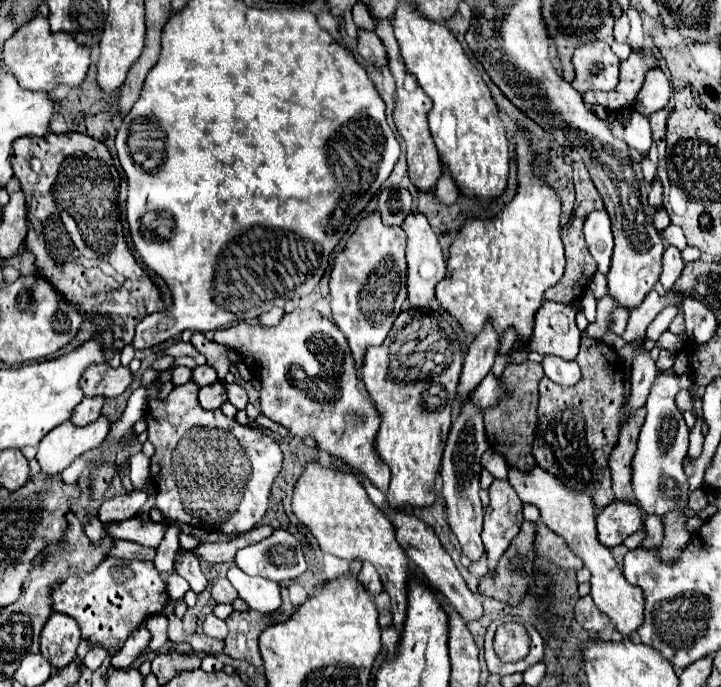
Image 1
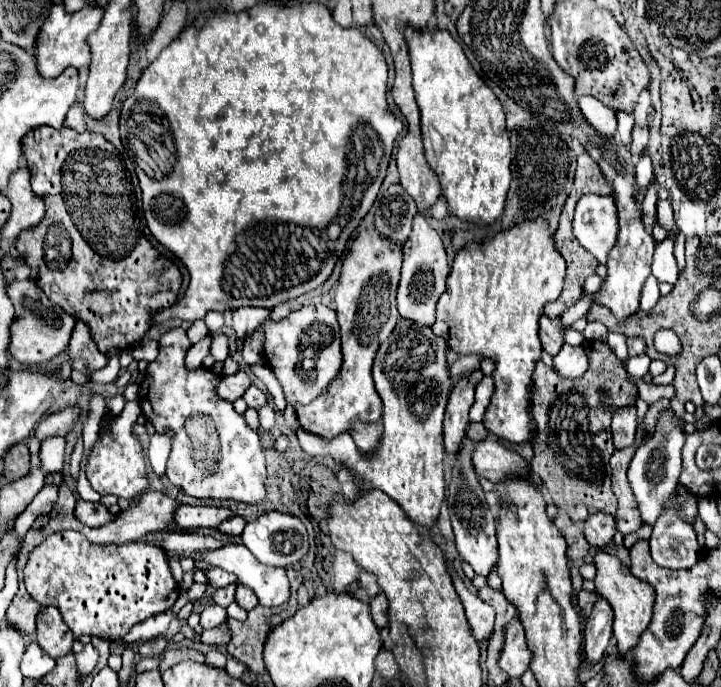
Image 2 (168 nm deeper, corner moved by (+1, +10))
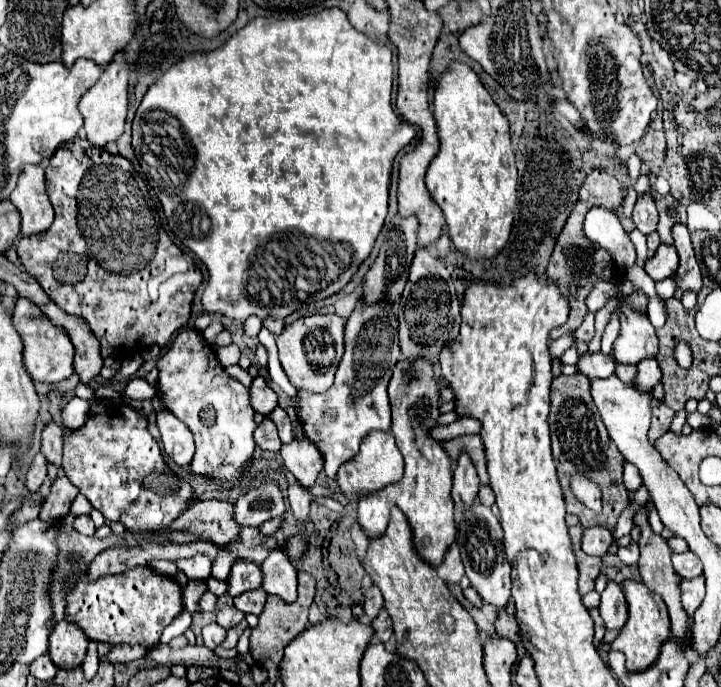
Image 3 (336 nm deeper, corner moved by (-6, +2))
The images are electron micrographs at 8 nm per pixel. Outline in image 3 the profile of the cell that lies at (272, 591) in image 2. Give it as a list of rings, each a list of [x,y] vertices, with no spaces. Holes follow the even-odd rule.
[[[272,550],[270,556],[260,564],[262,570],[262,590],[266,594],[276,594],[284,602],[296,600],[296,568],[280,550]]]

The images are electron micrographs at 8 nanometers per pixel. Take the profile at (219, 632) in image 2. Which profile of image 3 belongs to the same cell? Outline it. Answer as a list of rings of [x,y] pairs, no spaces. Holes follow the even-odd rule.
[[[244,624],[230,628],[228,634],[226,634],[226,638],[224,638],[224,642],[220,644],[220,648],[224,648],[224,650],[232,650],[232,648],[236,648],[236,642],[238,642],[240,634],[242,634],[246,628],[248,628],[248,626],[244,626]]]

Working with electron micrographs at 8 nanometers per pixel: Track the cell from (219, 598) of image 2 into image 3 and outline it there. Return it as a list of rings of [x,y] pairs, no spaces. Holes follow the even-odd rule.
[[[222,606],[222,608],[218,608],[218,614],[216,616],[218,616],[216,622],[220,626],[224,626],[226,630],[232,628],[232,626],[236,626],[236,624],[240,624],[244,620],[244,612],[236,610],[234,606]]]

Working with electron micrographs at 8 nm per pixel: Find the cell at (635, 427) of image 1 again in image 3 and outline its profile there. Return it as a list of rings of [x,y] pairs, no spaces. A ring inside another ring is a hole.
[[[642,506],[636,514],[634,514],[634,526],[640,530],[640,560],[638,560],[638,566],[640,566],[640,576],[642,576],[642,582],[656,594],[662,596],[662,600],[666,602],[668,606],[668,612],[670,612],[670,620],[672,620],[672,634],[676,638],[686,638],[690,634],[690,628],[692,628],[692,620],[688,618],[688,614],[684,612],[682,604],[680,604],[680,588],[676,586],[676,582],[680,582],[680,576],[672,570],[672,562],[670,562],[670,548],[666,548],[666,540],[652,532],[650,524],[648,524],[648,516],[646,516],[646,508]]]

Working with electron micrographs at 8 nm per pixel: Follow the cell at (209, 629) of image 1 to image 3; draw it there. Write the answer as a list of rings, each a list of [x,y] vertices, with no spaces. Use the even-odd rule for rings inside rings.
[[[212,622],[212,624],[208,624],[208,626],[202,628],[204,646],[210,648],[210,650],[214,650],[216,646],[220,646],[222,640],[224,640],[224,636],[226,636],[226,628],[222,628],[222,626],[216,624],[216,622]]]

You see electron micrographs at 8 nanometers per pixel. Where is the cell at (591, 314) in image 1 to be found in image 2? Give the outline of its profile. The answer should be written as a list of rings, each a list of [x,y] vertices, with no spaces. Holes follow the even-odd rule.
[[[589,322],[587,328],[585,328],[585,332],[583,332],[583,336],[585,336],[587,342],[591,342],[591,340],[607,342],[607,334],[609,334],[609,332],[607,332],[605,324],[601,324],[601,322]]]

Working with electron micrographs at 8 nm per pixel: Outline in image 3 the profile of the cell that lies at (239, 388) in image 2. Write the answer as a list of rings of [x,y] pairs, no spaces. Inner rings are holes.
[[[262,376],[252,380],[248,394],[250,394],[250,406],[260,414],[268,414],[268,410],[274,410],[276,404],[278,404],[274,390],[264,382]]]

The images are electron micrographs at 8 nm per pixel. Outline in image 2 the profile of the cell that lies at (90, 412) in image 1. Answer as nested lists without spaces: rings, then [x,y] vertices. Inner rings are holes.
[[[71,406],[71,408],[65,408],[61,412],[55,412],[51,416],[45,416],[39,426],[35,428],[35,436],[39,442],[43,442],[45,438],[49,436],[65,436],[71,432],[73,424],[79,420],[79,410],[77,406]]]

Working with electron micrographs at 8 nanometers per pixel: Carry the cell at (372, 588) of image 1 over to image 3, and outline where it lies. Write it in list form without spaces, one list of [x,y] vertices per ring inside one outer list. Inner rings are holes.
[[[376,584],[364,590],[362,606],[364,606],[364,612],[366,612],[368,620],[374,620],[378,616],[378,612],[384,608],[384,598],[382,598],[382,592]]]

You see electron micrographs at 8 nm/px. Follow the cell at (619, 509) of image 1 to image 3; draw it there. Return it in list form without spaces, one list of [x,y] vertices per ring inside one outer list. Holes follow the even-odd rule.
[[[594,526],[594,528],[588,528],[584,530],[584,538],[582,538],[582,550],[590,556],[606,556],[608,554],[608,548],[612,546],[614,542],[614,536],[610,530],[602,528],[602,526]]]

